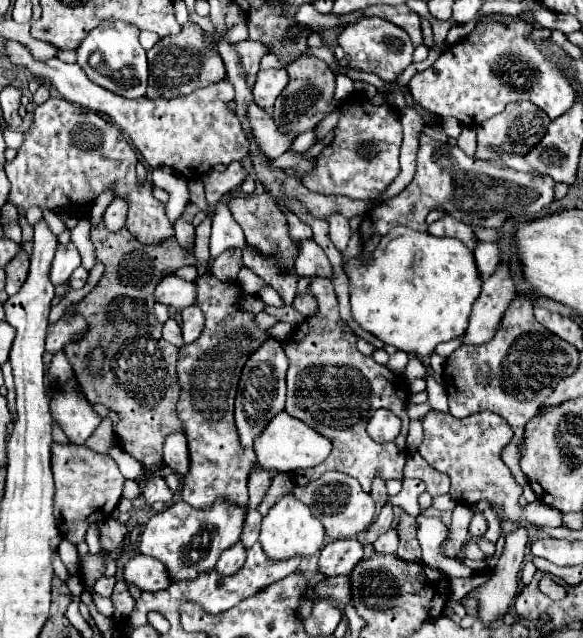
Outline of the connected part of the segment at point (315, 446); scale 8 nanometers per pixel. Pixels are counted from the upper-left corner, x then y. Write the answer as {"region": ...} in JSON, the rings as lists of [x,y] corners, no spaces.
{"region":[[[287,411],[277,413],[277,417],[273,417],[273,421],[265,427],[261,437],[257,437],[255,441],[255,455],[259,463],[265,469],[277,469],[285,473],[291,473],[295,469],[315,467],[323,463],[329,457],[329,453],[331,453],[331,441],[327,437],[321,437],[315,429],[311,429],[303,421],[291,417]]]}

